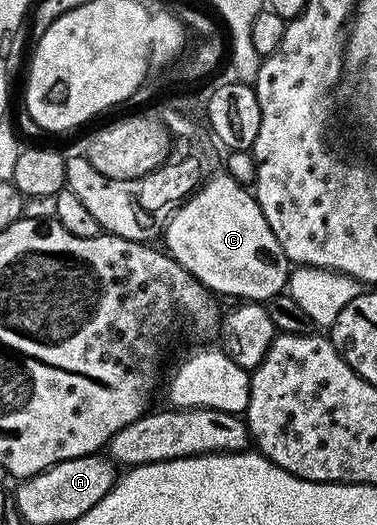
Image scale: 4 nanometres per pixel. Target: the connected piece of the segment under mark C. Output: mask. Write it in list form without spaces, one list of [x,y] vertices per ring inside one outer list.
[[[214,176],[200,188],[175,211],[179,211],[175,216],[171,215],[167,219],[164,225],[165,251],[211,293],[238,296],[234,298],[242,302],[265,302],[273,296],[283,295],[292,265],[280,242],[276,242],[276,234],[272,234],[272,226],[268,226],[268,218],[264,218],[253,191],[247,185],[245,188],[244,185],[237,184],[230,176]]]

